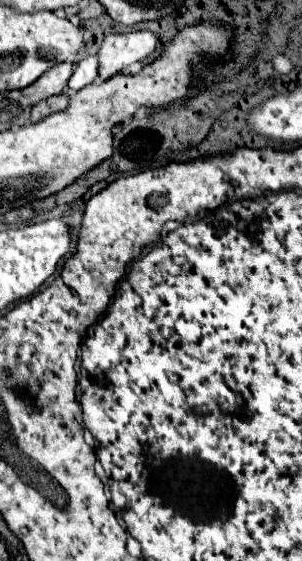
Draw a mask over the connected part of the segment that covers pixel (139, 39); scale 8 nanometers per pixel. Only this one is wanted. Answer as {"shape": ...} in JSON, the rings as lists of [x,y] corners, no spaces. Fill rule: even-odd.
{"shape":[[[135,30],[127,34],[109,34],[99,50],[99,76],[109,80],[133,62],[145,60],[159,44],[157,34],[149,30]]]}

